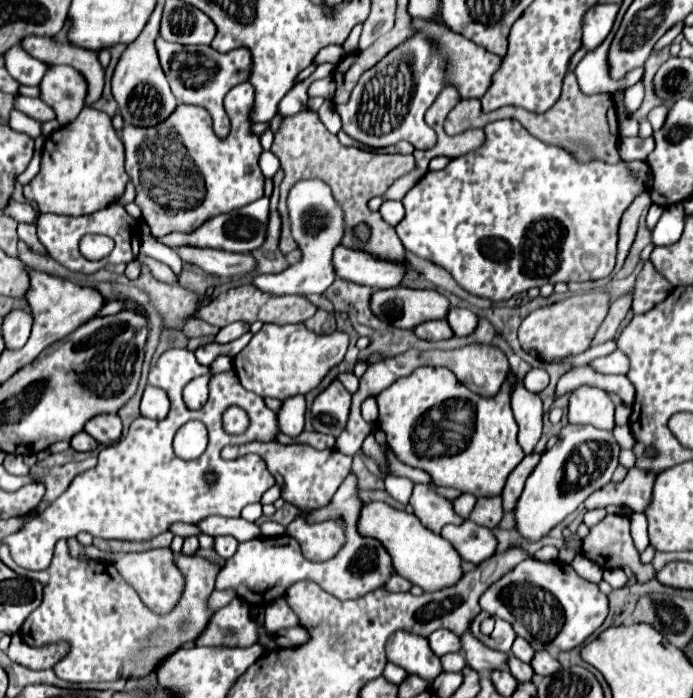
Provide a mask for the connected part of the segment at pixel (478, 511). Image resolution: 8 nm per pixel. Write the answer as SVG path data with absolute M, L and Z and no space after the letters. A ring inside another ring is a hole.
M494 496L494 498L478 498L470 520L480 524L480 526L488 526L488 528L496 528L498 522L504 516L504 508L502 508L502 498Z

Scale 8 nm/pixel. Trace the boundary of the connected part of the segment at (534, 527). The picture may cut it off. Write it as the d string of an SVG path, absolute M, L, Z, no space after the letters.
M568 424L560 432L560 440L542 456L534 472L528 476L526 486L514 506L516 530L522 538L538 542L548 532L570 516L594 490L600 490L612 480L618 466L620 448L612 432L592 426Z

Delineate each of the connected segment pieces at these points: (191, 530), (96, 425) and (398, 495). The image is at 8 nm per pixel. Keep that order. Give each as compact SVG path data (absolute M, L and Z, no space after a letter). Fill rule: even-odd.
M174 524L170 530L172 530L174 534L178 534L178 536L182 536L182 538L200 536L200 534L202 534L200 528L198 528L198 526L192 526L192 524Z
M100 414L94 416L86 428L84 428L92 438L96 438L100 444L116 444L122 436L122 422L118 414Z
M402 476L386 478L386 492L402 504L408 504L408 500L412 496L412 488L414 488L414 482L410 478L402 478Z

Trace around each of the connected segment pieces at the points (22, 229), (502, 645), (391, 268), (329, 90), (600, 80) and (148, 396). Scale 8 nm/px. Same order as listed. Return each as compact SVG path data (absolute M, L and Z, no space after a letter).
M18 224L18 236L20 236L20 240L24 240L28 244L28 248L32 252L48 256L48 250L40 244L40 240L36 236L36 226L34 224Z
M496 618L496 628L490 636L484 636L480 632L480 624L474 624L472 630L470 630L478 640L482 640L486 646L490 648L496 648L496 650L502 650L502 652L510 652L512 648L512 640L516 640L516 632L514 628L506 622L506 620L500 620Z
M344 246L336 248L332 264L336 268L338 278L350 280L354 284L372 286L374 290L398 286L404 278L404 268L400 268L398 264L376 260L366 252L350 250Z
M322 78L322 80L314 80L312 86L308 88L308 96L322 96L322 98L328 98L332 100L334 98L334 88L336 88L336 82L332 78Z
M612 36L600 44L590 56L584 56L582 62L576 66L574 74L578 76L580 90L586 94L600 94L600 92L614 92L620 88L620 84L610 76L610 62L608 62L608 50L612 44Z
M148 386L142 394L142 402L140 402L140 414L146 418L154 418L154 420L162 420L170 410L170 402L164 390L160 388L152 388Z

